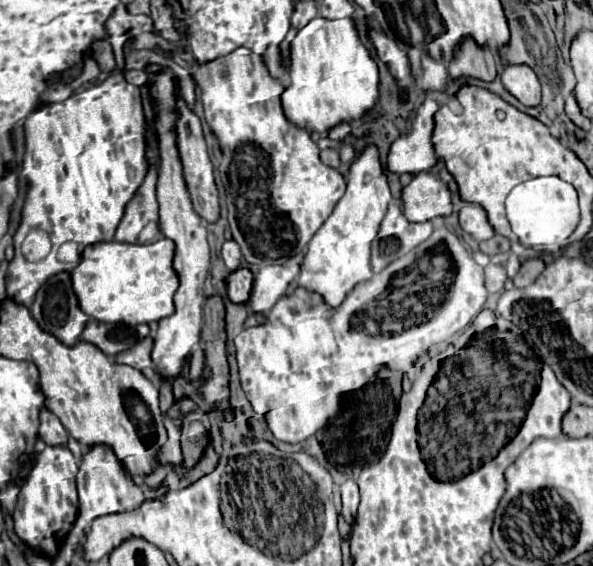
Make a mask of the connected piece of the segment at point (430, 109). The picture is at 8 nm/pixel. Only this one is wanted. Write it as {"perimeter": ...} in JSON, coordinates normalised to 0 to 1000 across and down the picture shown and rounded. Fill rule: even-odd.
{"perimeter":[[[723,171],[703,189],[703,200],[693,214],[693,228],[659,253],[653,274],[653,302],[666,309],[703,309],[713,302],[727,302],[727,295],[737,292],[740,277],[734,274],[727,249],[734,228],[730,203],[737,200],[737,193],[740,182]]]}

